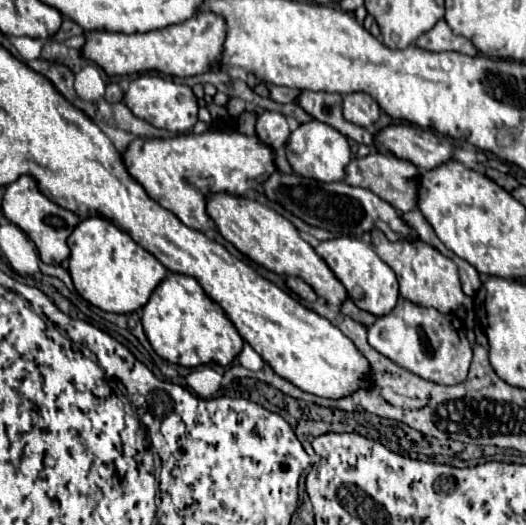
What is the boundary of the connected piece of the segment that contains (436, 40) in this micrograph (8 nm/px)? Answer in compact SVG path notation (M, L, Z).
M439 20L429 32L425 32L417 42L419 48L429 50L429 52L445 52L445 50L453 50L453 52L461 52L467 56L477 56L477 48L467 40L461 38L457 34L453 34L447 26L445 20Z

